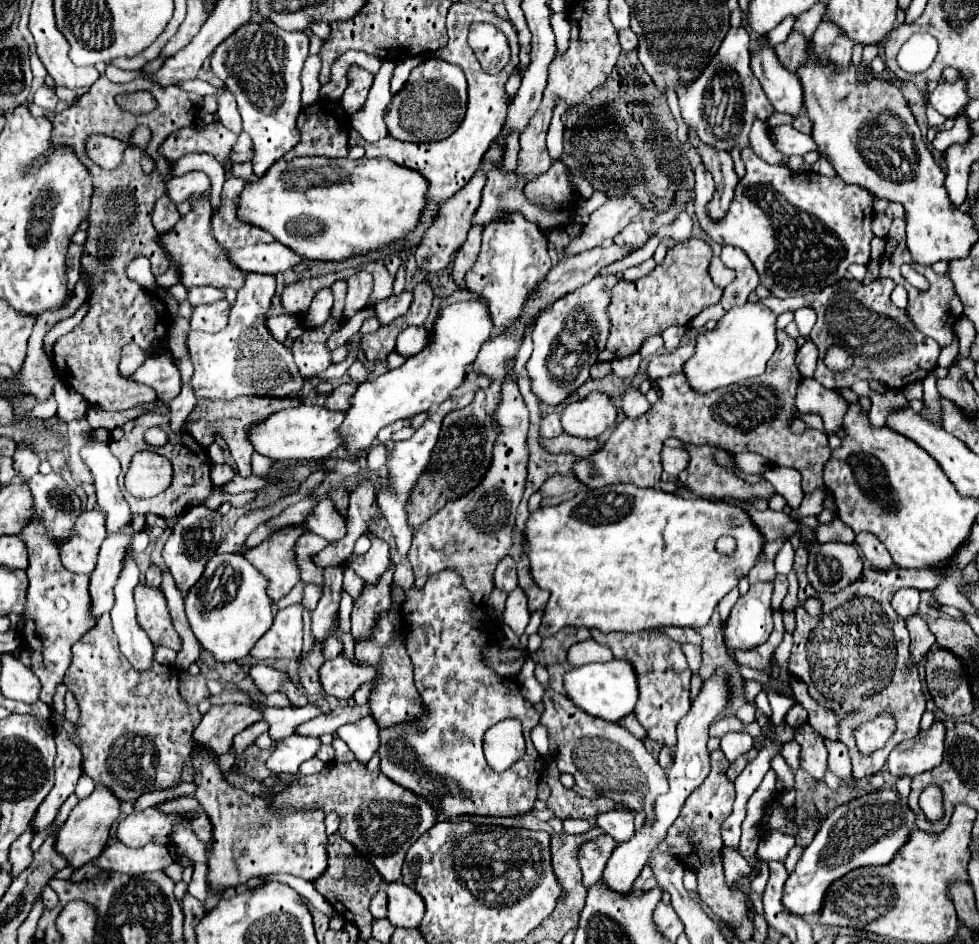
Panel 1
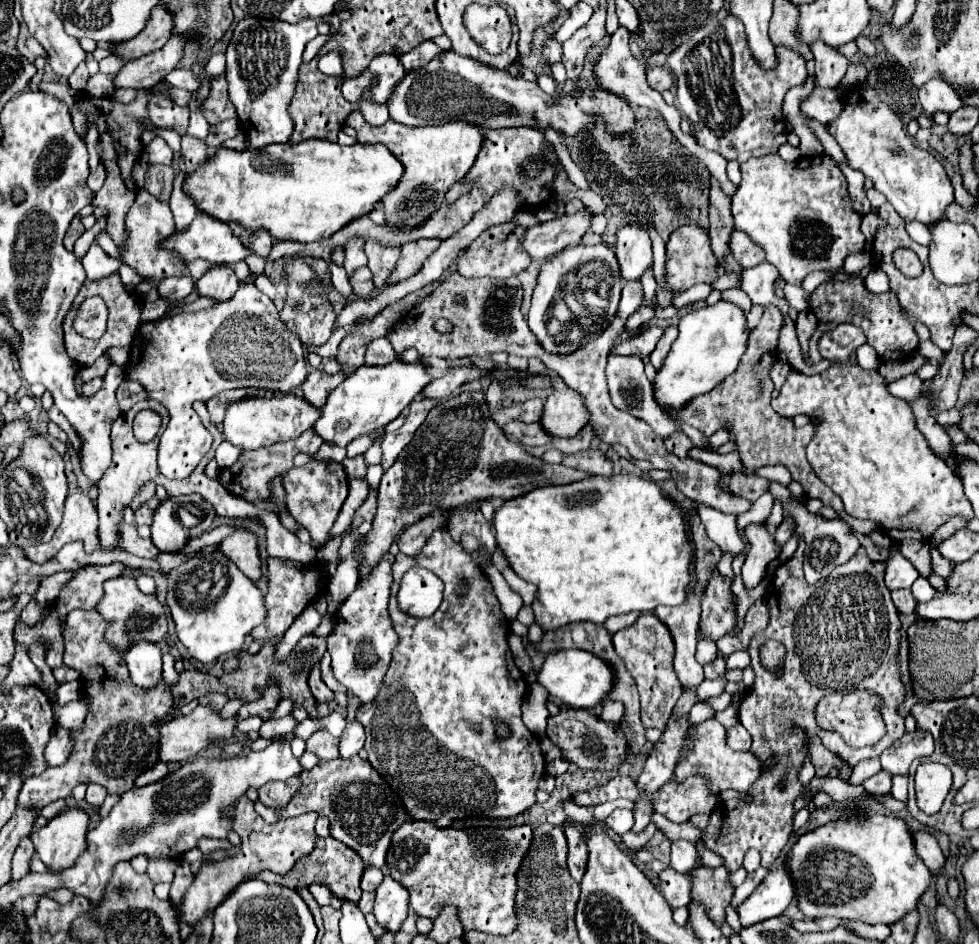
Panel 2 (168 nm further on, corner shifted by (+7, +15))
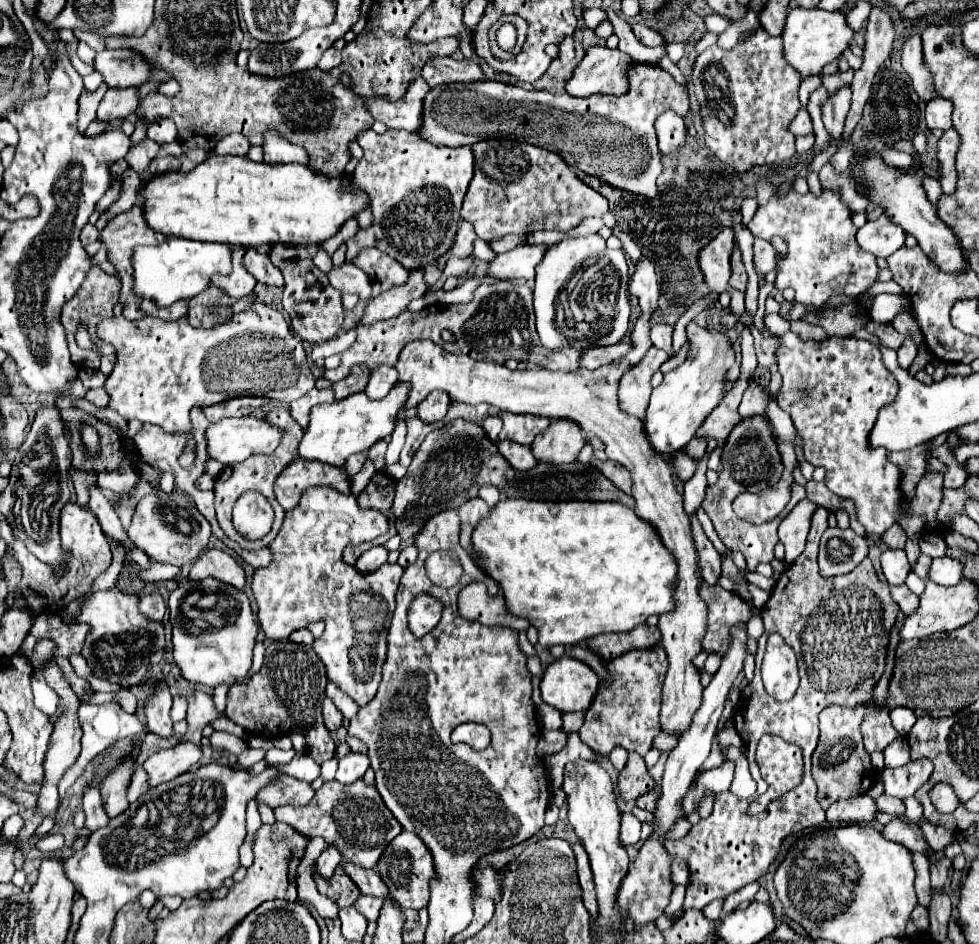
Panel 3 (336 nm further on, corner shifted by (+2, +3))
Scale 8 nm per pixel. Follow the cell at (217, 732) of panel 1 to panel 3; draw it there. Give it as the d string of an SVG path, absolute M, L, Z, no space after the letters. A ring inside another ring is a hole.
M191 742L177 744L173 748L155 752L147 758L143 764L147 772L147 784L149 788L155 788L163 782L169 782L185 772L191 770L191 766L201 758L201 746L195 746Z

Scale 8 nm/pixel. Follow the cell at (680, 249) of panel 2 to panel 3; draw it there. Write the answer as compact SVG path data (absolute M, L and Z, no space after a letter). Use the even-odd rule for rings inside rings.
M723 228L717 238L713 238L701 252L699 264L705 276L709 290L721 294L727 290L727 282L731 278L731 252L735 246L733 228Z

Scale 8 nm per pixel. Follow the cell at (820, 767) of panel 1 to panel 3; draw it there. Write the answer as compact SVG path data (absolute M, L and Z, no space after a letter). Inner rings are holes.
M827 706L819 714L823 726L821 726L819 744L813 752L813 780L819 788L817 800L823 810L827 810L833 802L841 798L853 798L865 794L877 782L877 770L873 768L871 758L863 748L863 736L859 732L863 714L865 710L861 706L857 708Z

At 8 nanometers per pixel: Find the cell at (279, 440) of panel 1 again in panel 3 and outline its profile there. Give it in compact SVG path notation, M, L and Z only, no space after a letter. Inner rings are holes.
M247 416L247 418L227 418L227 420L221 420L217 424L211 424L205 432L205 442L207 442L207 454L229 466L229 464L235 464L235 462L241 462L253 454L269 454L277 448L281 440L281 432L277 432L277 428L265 424L261 418L255 418L255 416Z

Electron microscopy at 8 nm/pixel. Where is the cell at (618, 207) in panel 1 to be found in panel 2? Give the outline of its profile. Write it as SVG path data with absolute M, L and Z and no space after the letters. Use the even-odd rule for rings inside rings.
M584 206L576 214L564 214L550 222L542 222L524 236L524 250L534 260L548 260L568 246L580 244L580 238L590 230L594 214Z

